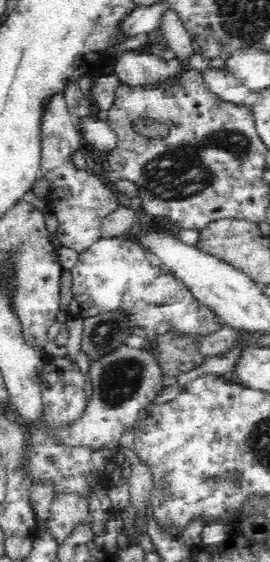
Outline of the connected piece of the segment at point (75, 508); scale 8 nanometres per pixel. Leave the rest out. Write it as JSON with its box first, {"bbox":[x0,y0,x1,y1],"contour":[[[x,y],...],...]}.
{"bbox":[39,494,91,542],"contour":[[[61,494],[55,497],[51,504],[49,519],[39,524],[39,533],[45,529],[45,523],[47,523],[52,534],[63,542],[71,528],[78,522],[91,523],[89,511],[88,501],[85,498],[75,494]]]}

